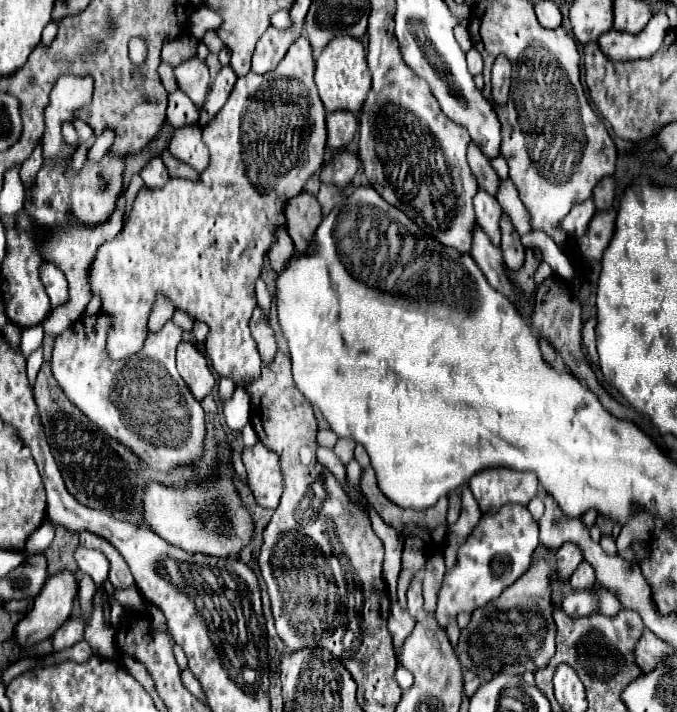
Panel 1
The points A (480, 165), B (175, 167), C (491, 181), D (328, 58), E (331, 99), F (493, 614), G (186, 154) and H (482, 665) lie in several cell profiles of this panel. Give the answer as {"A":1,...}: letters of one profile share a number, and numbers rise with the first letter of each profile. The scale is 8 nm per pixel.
{"A":1,"B":2,"C":1,"D":3,"E":3,"F":4,"G":5,"H":4}

